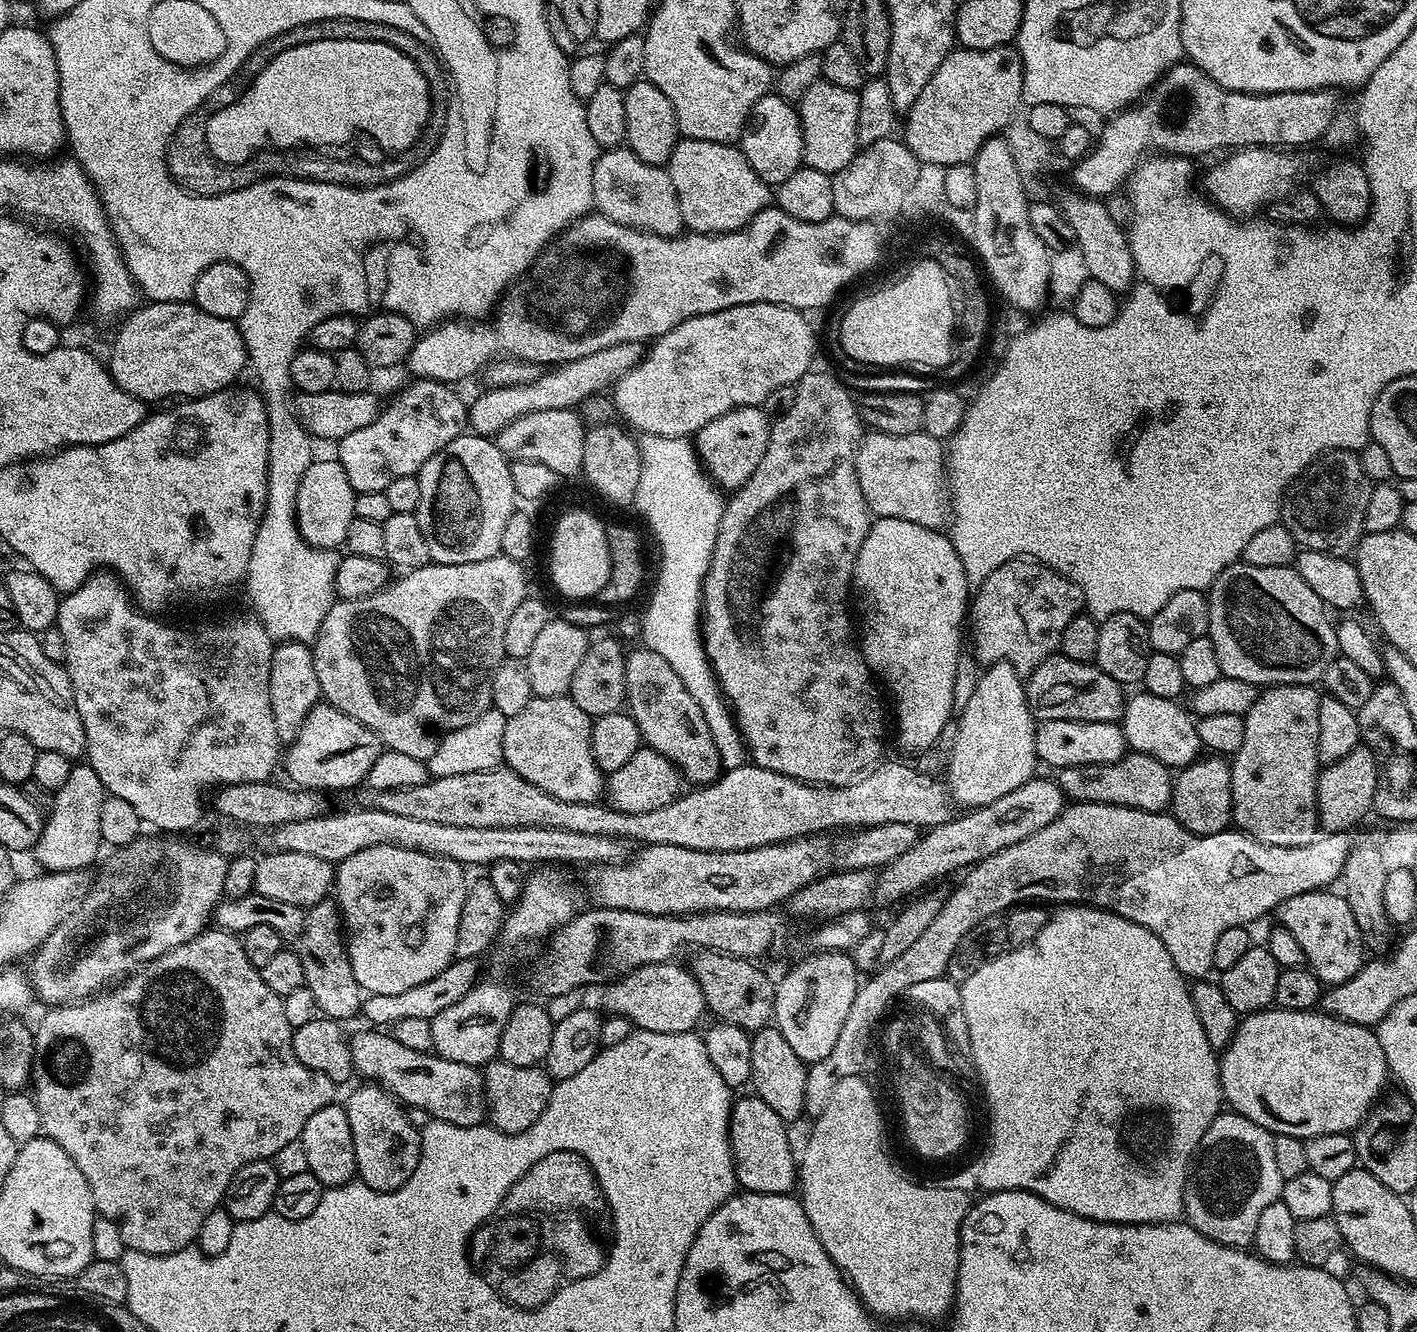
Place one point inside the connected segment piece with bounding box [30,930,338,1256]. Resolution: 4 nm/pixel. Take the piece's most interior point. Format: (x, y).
(160, 1090)

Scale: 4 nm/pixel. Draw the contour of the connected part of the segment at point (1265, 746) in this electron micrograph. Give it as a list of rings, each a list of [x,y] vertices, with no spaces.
[[[1273,684],[1261,691],[1260,697],[1250,706],[1250,710],[1244,717],[1246,734],[1242,737],[1242,750],[1238,750],[1231,757],[1230,767],[1232,769],[1232,818],[1235,827],[1247,836],[1253,836],[1258,842],[1270,846],[1306,846],[1314,842],[1321,831],[1320,818],[1316,815],[1316,783],[1320,777],[1322,767],[1318,758],[1318,706],[1320,705],[1321,693],[1310,684]]]

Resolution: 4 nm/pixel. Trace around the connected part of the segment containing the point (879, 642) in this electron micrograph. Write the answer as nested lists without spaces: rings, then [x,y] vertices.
[[[882,516],[873,519],[868,525],[868,533],[862,542],[862,550],[858,550],[856,565],[852,571],[852,588],[860,595],[860,604],[864,607],[864,629],[859,629],[858,643],[860,651],[864,654],[864,660],[877,681],[884,680],[883,687],[892,691],[892,700],[896,703],[896,736],[906,751],[919,754],[930,746],[934,746],[935,740],[942,732],[948,721],[953,719],[952,703],[954,702],[955,670],[962,655],[960,649],[960,635],[966,632],[966,617],[970,612],[970,585],[966,582],[966,574],[962,570],[962,558],[954,550],[951,539],[943,531],[918,526],[918,522],[906,522],[902,518],[890,518]]]

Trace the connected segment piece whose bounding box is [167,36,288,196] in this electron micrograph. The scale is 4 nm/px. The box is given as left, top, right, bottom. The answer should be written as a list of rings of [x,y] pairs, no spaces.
[[[276,36],[256,49],[251,58],[214,95],[206,97],[176,127],[176,131],[172,133],[172,139],[168,142],[168,172],[184,191],[192,193],[193,196],[224,196],[227,192],[242,190],[253,176],[259,176],[264,171],[276,171],[276,168],[280,168],[280,164],[284,164],[284,172],[288,172],[288,140],[282,140],[284,160],[280,160],[280,148],[276,148],[276,144],[272,142],[256,146],[240,160],[220,158],[208,142],[208,126],[212,126],[210,122],[218,116],[224,116],[224,112],[230,110],[232,106],[240,104],[242,86],[250,86],[250,80],[260,80],[264,72],[270,72],[278,64],[278,60],[280,60],[280,40]]]

